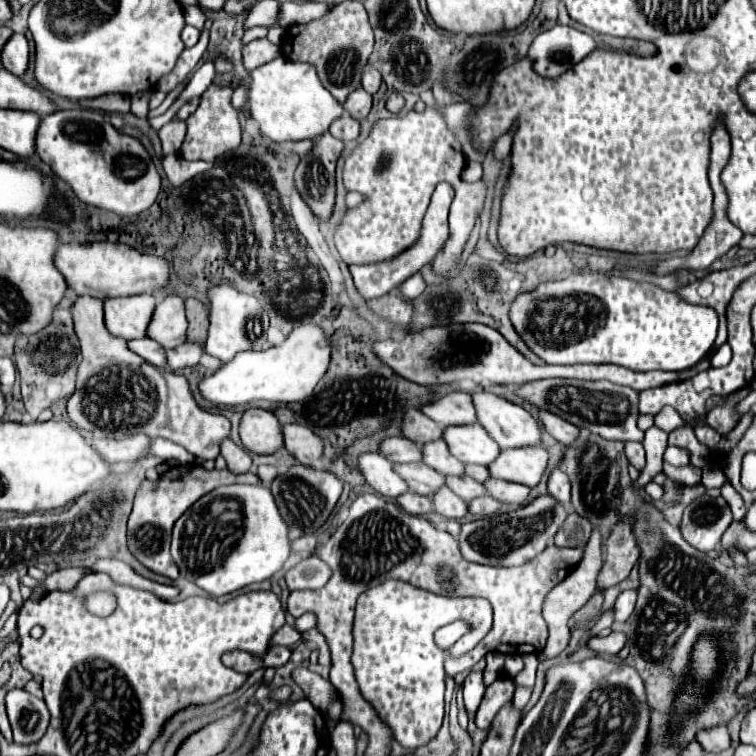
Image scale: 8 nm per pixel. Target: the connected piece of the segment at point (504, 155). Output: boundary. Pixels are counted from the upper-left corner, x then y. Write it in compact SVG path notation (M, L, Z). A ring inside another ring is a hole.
M512 124L510 130L508 130L508 134L501 136L496 141L494 156L497 160L506 160L510 155L514 132L516 132L516 124Z

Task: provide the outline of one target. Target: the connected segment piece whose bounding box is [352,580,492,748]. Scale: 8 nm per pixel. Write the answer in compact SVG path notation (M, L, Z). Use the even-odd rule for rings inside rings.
M386 580L384 584L360 594L354 618L352 664L364 698L370 698L370 704L376 706L380 718L388 722L398 744L406 744L406 748L420 748L436 736L444 720L444 660L448 656L460 658L462 654L470 652L490 632L490 628L492 606L482 598L444 598L400 580ZM454 620L470 620L472 634L461 637L452 648L440 648L434 642L434 632L442 624L450 624Z

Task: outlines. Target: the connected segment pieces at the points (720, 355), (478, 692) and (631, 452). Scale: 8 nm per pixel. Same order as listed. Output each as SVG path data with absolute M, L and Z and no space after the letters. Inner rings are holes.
M724 344L724 346L720 346L720 348L714 352L714 356L710 358L710 362L712 362L714 368L720 368L720 366L726 366L726 364L730 362L730 358L732 358L732 350L730 350L728 344Z
M470 672L470 676L462 684L462 690L464 690L464 704L466 704L468 714L476 714L486 692L482 672Z
M628 442L628 444L626 444L626 456L628 456L630 464L632 464L636 470L642 470L642 468L646 466L646 454L644 454L642 444Z

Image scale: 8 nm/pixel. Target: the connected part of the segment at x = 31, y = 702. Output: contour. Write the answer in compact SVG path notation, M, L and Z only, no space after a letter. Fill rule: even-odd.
M12 688L4 696L6 712L12 724L16 744L38 742L50 722L50 712L42 698L32 696L26 688Z

